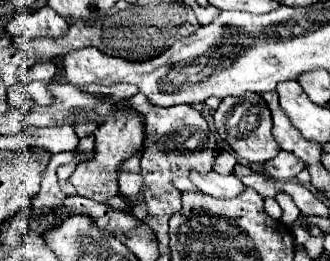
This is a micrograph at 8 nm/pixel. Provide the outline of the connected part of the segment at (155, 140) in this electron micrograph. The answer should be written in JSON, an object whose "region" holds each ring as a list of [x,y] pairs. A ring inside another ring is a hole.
{"region":[[[140,92],[136,96],[130,98],[132,106],[136,108],[136,112],[144,114],[146,118],[146,152],[140,160],[140,174],[144,176],[144,188],[142,188],[142,196],[144,196],[144,204],[142,208],[138,206],[134,212],[136,216],[142,216],[142,212],[148,212],[148,226],[156,232],[160,242],[168,242],[168,220],[174,212],[180,212],[180,192],[170,184],[172,178],[176,176],[188,176],[190,170],[200,170],[200,172],[208,172],[212,168],[212,160],[214,158],[194,158],[194,156],[168,156],[168,140],[170,136],[174,136],[178,130],[186,130],[186,126],[194,128],[194,122],[184,122],[182,118],[182,106],[170,106],[170,108],[158,108],[154,104],[150,104],[146,100],[146,96],[142,96]],[[166,116],[170,116],[170,128],[168,128],[168,120],[164,120]]]}

